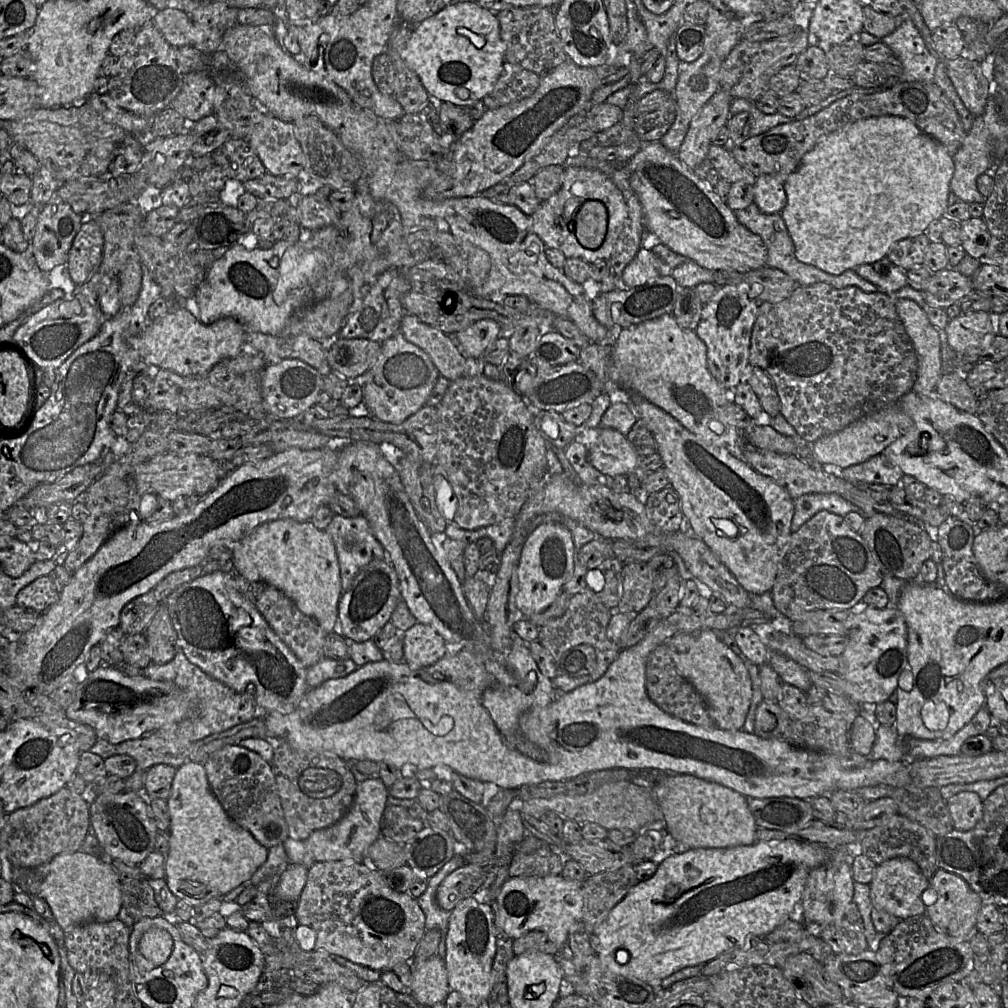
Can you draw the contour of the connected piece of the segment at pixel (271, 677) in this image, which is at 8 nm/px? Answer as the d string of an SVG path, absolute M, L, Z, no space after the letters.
M215 571L200 576L172 592L165 605L178 636L178 646L188 660L234 691L252 694L260 714L290 712L310 690L306 680L308 668L274 632L255 605L237 589L234 573Z

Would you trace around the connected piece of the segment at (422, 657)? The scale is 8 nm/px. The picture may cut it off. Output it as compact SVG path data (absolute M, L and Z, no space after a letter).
M418 622L402 638L404 662L411 669L431 666L446 655L446 641L429 625Z

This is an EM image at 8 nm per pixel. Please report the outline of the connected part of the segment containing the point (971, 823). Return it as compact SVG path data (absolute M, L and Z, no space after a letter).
M960 792L947 801L955 830L969 831L981 820L983 800L975 792Z

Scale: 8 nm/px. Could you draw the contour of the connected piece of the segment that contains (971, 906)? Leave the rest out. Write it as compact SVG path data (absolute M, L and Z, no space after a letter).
M938 868L929 880L929 886L923 892L922 900L925 915L945 934L956 939L968 939L975 931L977 915L983 903L979 895L958 875Z

